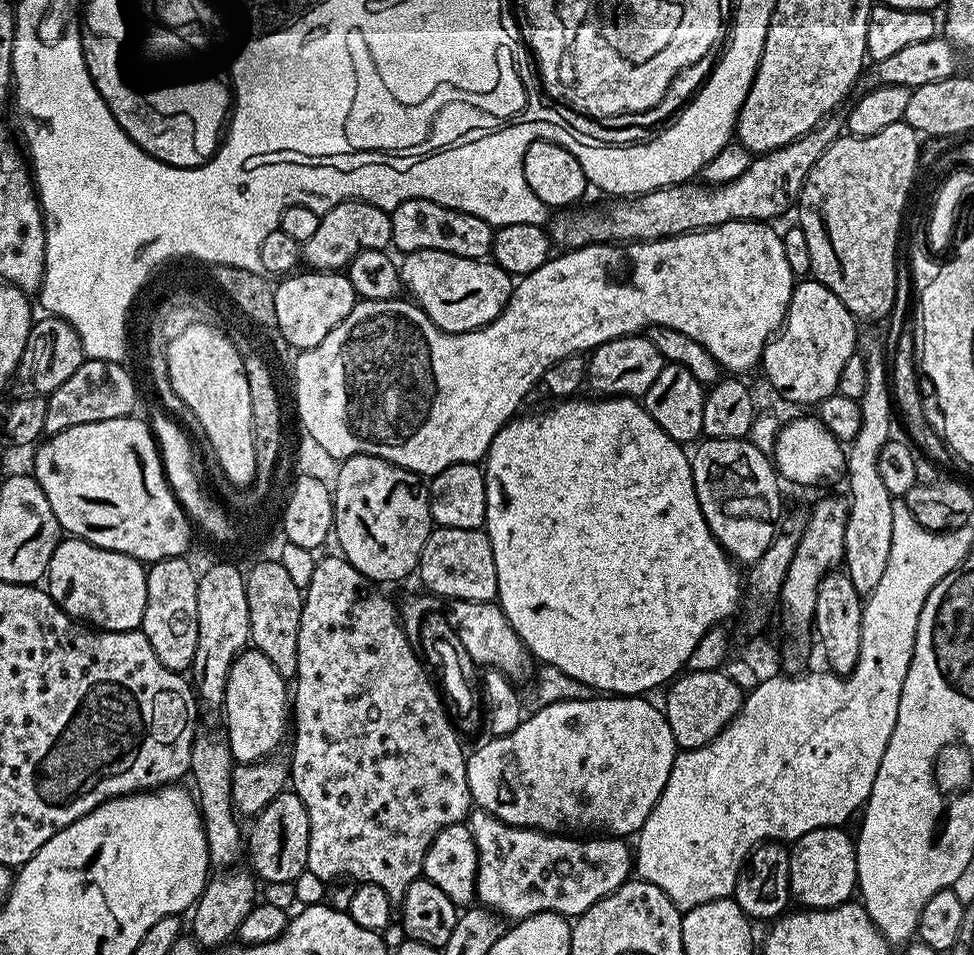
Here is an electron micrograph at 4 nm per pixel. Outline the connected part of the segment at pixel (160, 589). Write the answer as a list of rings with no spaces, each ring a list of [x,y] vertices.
[[[168,556],[157,560],[147,569],[146,610],[142,631],[154,646],[158,662],[171,672],[187,673],[194,662],[194,650],[198,646],[198,579],[197,569],[187,564],[184,556]]]

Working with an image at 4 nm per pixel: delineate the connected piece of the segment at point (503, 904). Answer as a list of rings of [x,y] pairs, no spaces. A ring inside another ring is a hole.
[[[483,810],[471,813],[470,827],[478,850],[476,900],[512,922],[539,912],[581,916],[594,902],[621,888],[634,872],[634,852],[624,838],[571,840],[568,834],[516,828]]]

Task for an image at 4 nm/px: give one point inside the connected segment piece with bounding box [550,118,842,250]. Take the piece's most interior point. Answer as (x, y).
(773, 182)

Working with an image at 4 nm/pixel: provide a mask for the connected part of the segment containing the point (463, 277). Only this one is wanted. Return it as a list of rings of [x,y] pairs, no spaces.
[[[442,250],[407,253],[398,267],[407,295],[444,332],[469,332],[486,326],[507,306],[514,287],[513,277],[491,259],[471,260]]]

